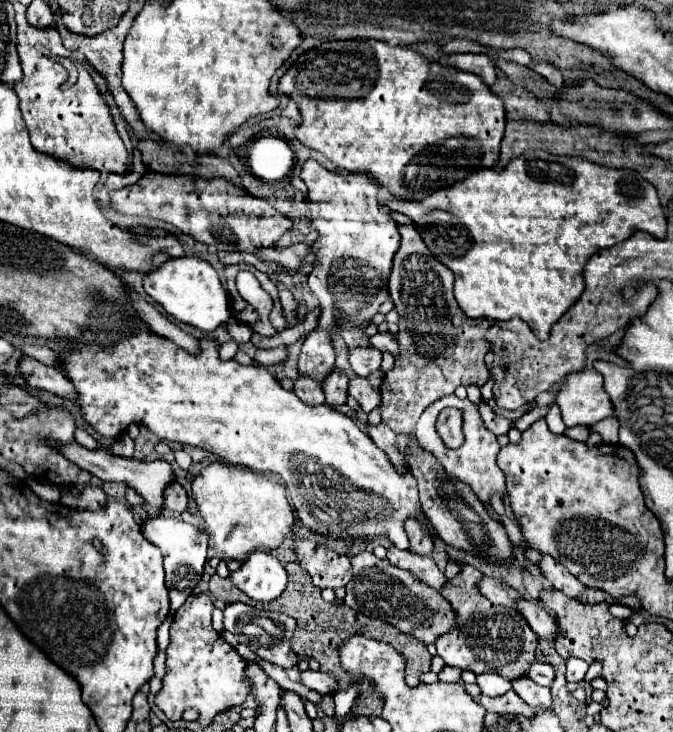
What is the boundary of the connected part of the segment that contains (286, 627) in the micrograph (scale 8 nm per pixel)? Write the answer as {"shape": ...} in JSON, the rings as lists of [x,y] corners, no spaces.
{"shape":[[[233,602],[233,604],[225,606],[225,610],[223,610],[223,626],[231,634],[235,634],[235,638],[241,644],[251,646],[263,660],[283,666],[285,670],[293,668],[297,664],[297,656],[291,650],[291,638],[287,636],[289,632],[295,632],[295,620],[291,616],[285,616],[281,612],[277,614],[277,612],[255,610],[253,606],[247,606],[243,602]]]}

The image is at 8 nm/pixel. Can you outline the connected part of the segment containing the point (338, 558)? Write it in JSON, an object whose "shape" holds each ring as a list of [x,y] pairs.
{"shape":[[[293,538],[291,550],[301,568],[311,576],[315,588],[335,590],[351,580],[351,560],[347,554],[315,544],[311,538]]]}

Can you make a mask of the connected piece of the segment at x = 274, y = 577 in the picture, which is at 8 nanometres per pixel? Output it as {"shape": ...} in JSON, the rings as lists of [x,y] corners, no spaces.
{"shape":[[[253,552],[237,572],[231,572],[231,582],[257,602],[271,602],[287,586],[283,564],[269,552]]]}

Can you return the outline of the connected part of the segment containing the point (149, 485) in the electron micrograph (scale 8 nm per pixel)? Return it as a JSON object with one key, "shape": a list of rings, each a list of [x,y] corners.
{"shape":[[[53,442],[53,448],[57,452],[61,452],[67,460],[71,460],[73,464],[77,464],[81,470],[87,470],[91,476],[103,480],[103,482],[125,482],[127,486],[135,488],[135,492],[151,506],[157,506],[157,508],[163,508],[163,488],[165,484],[173,482],[173,470],[171,470],[171,464],[163,462],[163,460],[155,460],[155,462],[139,462],[139,460],[127,460],[127,458],[119,458],[115,456],[109,448],[95,448],[95,450],[89,450],[77,442],[69,442],[69,444],[59,444],[59,442]]]}

